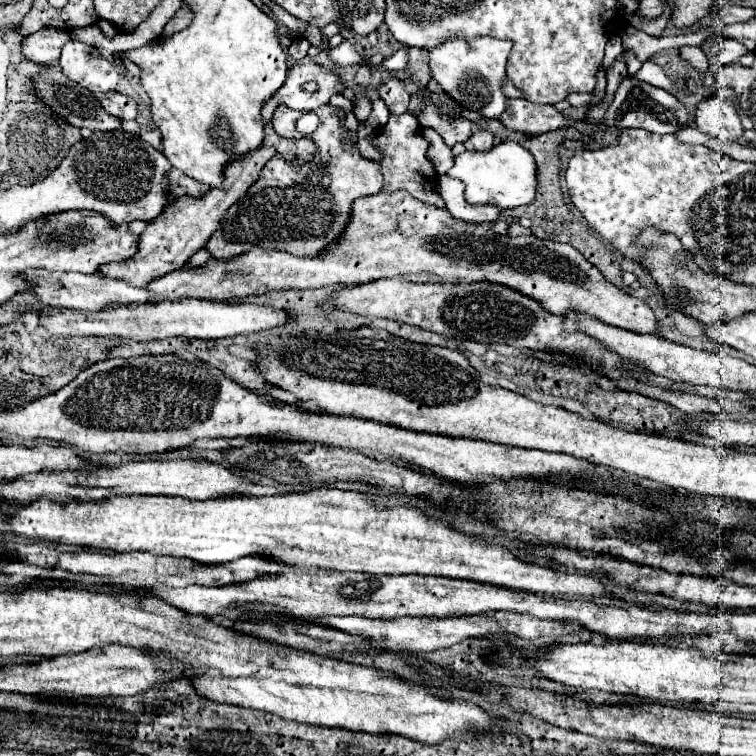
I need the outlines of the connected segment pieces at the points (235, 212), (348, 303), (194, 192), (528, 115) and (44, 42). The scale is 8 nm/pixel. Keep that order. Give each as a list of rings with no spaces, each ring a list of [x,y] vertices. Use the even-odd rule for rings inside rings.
[[[331,106],[317,108],[319,116],[319,126],[317,130],[310,134],[310,139],[317,144],[317,154],[313,162],[305,164],[303,168],[293,168],[281,158],[273,158],[271,162],[265,164],[261,170],[259,180],[249,188],[249,192],[239,198],[225,214],[221,220],[221,226],[213,232],[213,238],[205,244],[205,250],[215,258],[215,260],[231,260],[237,258],[239,254],[245,254],[253,246],[261,246],[265,250],[283,250],[293,256],[317,256],[329,248],[341,234],[345,232],[345,226],[349,224],[349,214],[351,206],[357,198],[363,196],[373,196],[381,192],[383,188],[383,174],[377,162],[367,160],[359,154],[355,144],[341,142],[341,132],[343,132],[343,122],[337,118]]]
[[[401,278],[393,280],[379,280],[371,284],[351,286],[345,290],[335,292],[327,300],[323,300],[321,314],[329,314],[331,310],[351,312],[365,318],[385,318],[385,320],[397,320],[407,322],[423,330],[431,330],[437,334],[453,336],[459,340],[475,340],[481,344],[509,344],[521,350],[561,350],[569,354],[579,354],[583,358],[589,358],[589,362],[597,362],[605,368],[605,374],[613,378],[619,386],[641,392],[649,398],[663,400],[667,404],[673,404],[675,408],[697,414],[697,412],[713,412],[721,414],[721,402],[713,398],[705,398],[699,394],[679,394],[673,390],[661,390],[659,386],[647,386],[627,376],[627,368],[633,368],[631,362],[625,362],[611,350],[605,350],[599,342],[593,342],[593,338],[573,332],[563,332],[563,318],[549,314],[543,310],[543,306],[507,286],[491,284],[491,282],[473,282],[473,284],[413,284]]]
[[[181,176],[181,180],[179,180],[179,186],[185,190],[185,194],[189,194],[189,196],[201,196],[201,194],[205,194],[211,186],[207,186],[207,184],[203,184],[203,182],[197,182],[197,180],[193,180],[193,178],[189,178],[189,176]]]
[[[523,98],[517,100],[509,100],[509,106],[505,108],[505,114],[501,114],[499,118],[507,128],[511,130],[519,130],[523,134],[535,136],[535,134],[545,134],[557,128],[565,128],[571,126],[577,132],[581,132],[583,136],[591,136],[599,130],[603,130],[601,126],[595,124],[587,124],[583,120],[573,120],[565,114],[561,114],[559,110],[555,110],[549,104],[533,104],[527,102]]]
[[[53,28],[39,30],[37,34],[23,38],[21,58],[37,62],[37,64],[57,60],[61,54],[61,46],[69,40],[71,40],[69,32],[65,32],[65,30],[53,30]]]

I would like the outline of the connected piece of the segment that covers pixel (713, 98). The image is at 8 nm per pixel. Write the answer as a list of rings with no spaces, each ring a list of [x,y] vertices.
[[[711,94],[695,110],[695,124],[701,132],[715,138],[737,138],[743,134],[743,126],[737,114],[737,106],[731,98]]]

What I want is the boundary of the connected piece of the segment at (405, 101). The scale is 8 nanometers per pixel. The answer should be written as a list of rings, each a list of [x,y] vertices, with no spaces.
[[[389,78],[375,88],[377,96],[387,104],[391,114],[403,114],[409,106],[409,92],[399,78]]]

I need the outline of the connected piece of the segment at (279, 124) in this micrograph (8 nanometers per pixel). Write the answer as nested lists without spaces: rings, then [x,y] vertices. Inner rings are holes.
[[[281,104],[281,106],[275,108],[271,122],[273,122],[275,132],[279,132],[281,136],[285,136],[285,138],[299,138],[301,134],[295,128],[295,120],[297,118],[299,118],[299,112],[295,112],[295,110],[287,108],[285,104]]]

